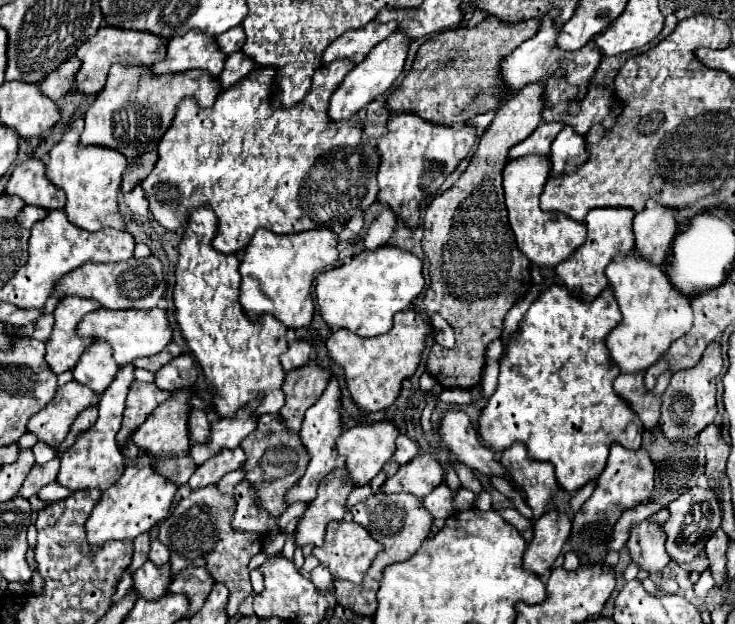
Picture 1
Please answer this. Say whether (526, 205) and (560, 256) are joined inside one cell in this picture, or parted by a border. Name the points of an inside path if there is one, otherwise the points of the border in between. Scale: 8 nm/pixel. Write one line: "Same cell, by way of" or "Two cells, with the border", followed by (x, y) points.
Same cell, by way of (522, 213), (533, 256), (559, 257)

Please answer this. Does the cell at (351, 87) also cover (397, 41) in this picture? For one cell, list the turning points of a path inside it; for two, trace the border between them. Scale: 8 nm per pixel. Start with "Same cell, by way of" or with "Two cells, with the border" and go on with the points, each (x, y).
Same cell, by way of (357, 80), (383, 63)

